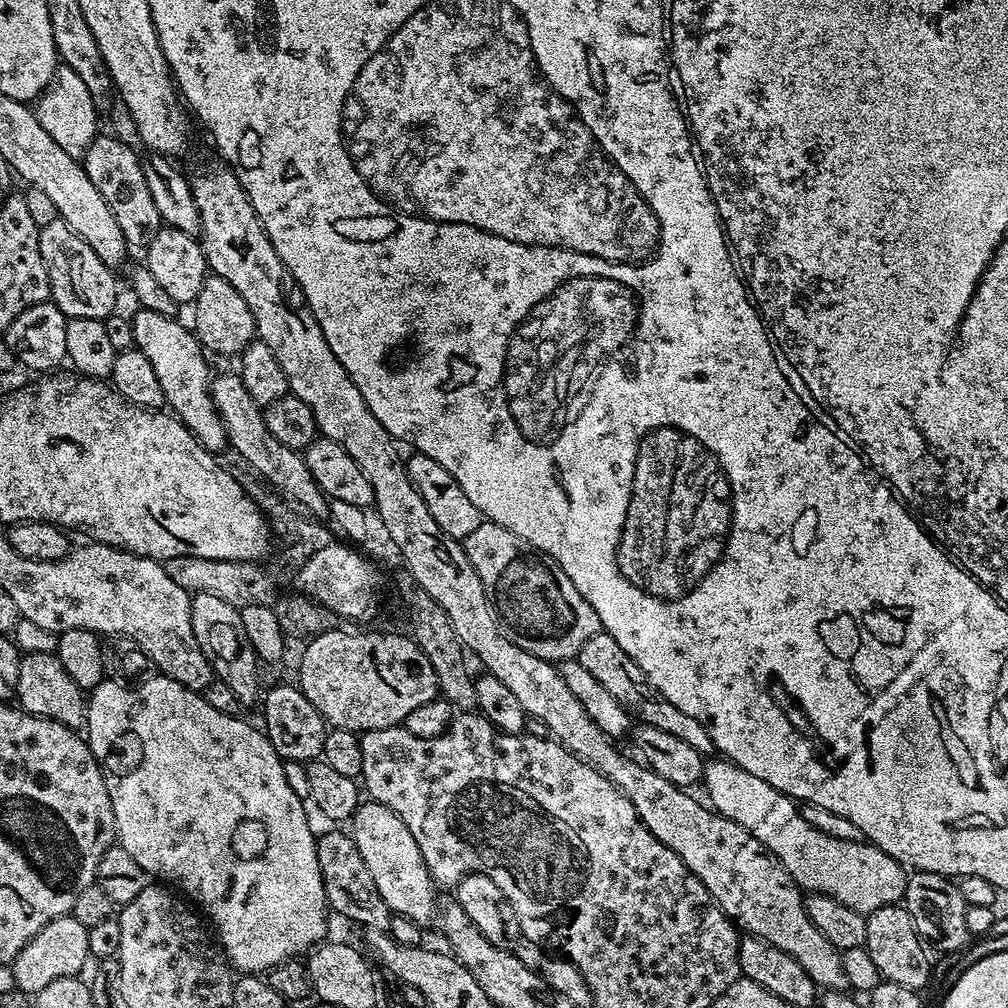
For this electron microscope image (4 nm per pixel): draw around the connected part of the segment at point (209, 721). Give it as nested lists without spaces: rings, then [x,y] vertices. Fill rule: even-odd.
[[[163,674],[155,675],[132,683],[105,678],[98,687],[91,689],[86,700],[86,739],[94,758],[104,772],[104,781],[116,819],[115,839],[149,877],[175,886],[193,905],[201,904],[204,907],[203,915],[212,916],[211,927],[218,933],[218,943],[224,949],[228,963],[237,973],[267,974],[279,964],[303,957],[327,937],[324,935],[328,932],[330,905],[322,870],[318,864],[317,833],[312,833],[312,828],[308,825],[305,801],[290,788],[286,780],[285,761],[259,727],[251,728],[240,716],[222,714],[214,710],[214,706],[210,706],[210,702],[206,702],[201,693],[192,692],[177,680],[171,680]]]

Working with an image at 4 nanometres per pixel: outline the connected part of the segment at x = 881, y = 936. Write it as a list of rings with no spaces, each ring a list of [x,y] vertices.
[[[891,904],[867,913],[864,947],[868,949],[870,958],[874,958],[874,966],[878,966],[885,981],[909,987],[916,992],[927,986],[928,979],[932,976],[932,968],[928,965],[929,949],[917,934],[907,908],[900,904]]]

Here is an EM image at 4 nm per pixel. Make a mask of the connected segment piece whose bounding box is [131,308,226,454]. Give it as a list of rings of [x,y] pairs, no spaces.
[[[140,308],[137,316],[131,317],[132,321],[132,338],[135,347],[150,358],[150,366],[154,366],[154,374],[158,374],[158,382],[164,391],[164,399],[167,407],[171,409],[176,404],[176,396],[172,396],[172,388],[168,388],[168,376],[172,376],[172,364],[180,364],[180,388],[184,388],[184,396],[180,396],[180,404],[184,404],[184,412],[200,412],[200,420],[208,416],[208,424],[200,428],[200,436],[204,436],[204,441],[200,445],[207,448],[209,452],[219,453],[220,447],[225,447],[226,437],[224,428],[216,428],[216,423],[220,417],[216,414],[216,408],[208,408],[208,403],[212,401],[212,396],[204,396],[205,390],[210,387],[210,371],[208,364],[204,361],[206,357],[205,349],[199,340],[196,339],[193,329],[184,324],[179,324],[179,319],[163,316],[154,310]]]

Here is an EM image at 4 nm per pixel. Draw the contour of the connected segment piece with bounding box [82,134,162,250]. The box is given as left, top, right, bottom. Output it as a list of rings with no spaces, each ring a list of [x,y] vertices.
[[[97,135],[84,151],[82,163],[90,182],[98,189],[98,194],[106,198],[106,206],[110,206],[110,214],[118,221],[118,226],[133,249],[147,249],[157,229],[162,226],[158,206],[154,206],[154,198],[150,195],[150,186],[146,186],[146,174],[140,165],[141,157],[128,144],[115,140],[112,136]]]

